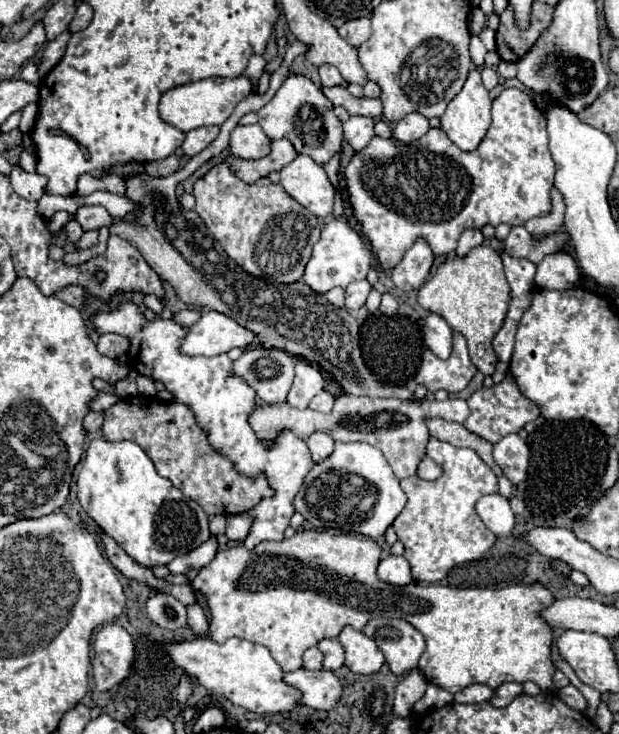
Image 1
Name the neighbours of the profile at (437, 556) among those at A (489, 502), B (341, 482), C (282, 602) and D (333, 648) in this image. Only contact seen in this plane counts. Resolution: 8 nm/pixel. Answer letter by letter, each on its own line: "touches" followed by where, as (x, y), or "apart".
A: touches (480, 517)
B: touches (404, 505)
C: touches (427, 583)
D: apart

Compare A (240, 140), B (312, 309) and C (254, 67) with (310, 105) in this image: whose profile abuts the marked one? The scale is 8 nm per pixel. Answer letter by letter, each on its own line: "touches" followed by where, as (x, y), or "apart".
A: touches (264, 132)
B: touches (275, 92)
C: apart

